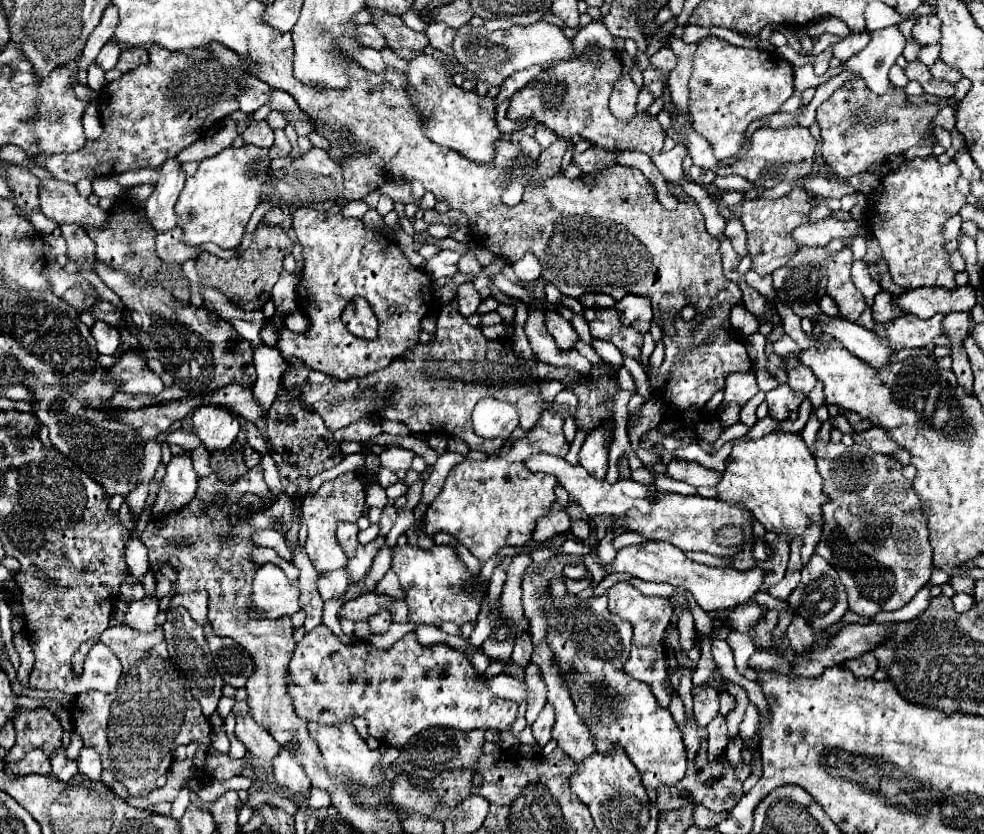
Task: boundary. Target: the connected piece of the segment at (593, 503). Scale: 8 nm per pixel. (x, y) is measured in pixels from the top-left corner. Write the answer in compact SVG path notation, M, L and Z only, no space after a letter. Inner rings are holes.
M534 454L534 456L526 458L524 466L528 466L528 470L532 470L532 472L544 472L544 474L556 476L558 484L570 494L570 500L574 500L578 506L582 506L588 516L598 516L598 514L624 516L632 508L636 508L640 512L650 512L652 510L652 504L650 504L652 498L648 496L648 486L646 484L638 484L634 480L618 480L614 484L610 484L606 480L596 480L582 466L578 466L578 464L572 466L564 458L552 456L552 454Z

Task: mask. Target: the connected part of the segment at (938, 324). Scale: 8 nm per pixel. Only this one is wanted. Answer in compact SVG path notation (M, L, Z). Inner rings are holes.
M904 314L892 322L876 324L874 332L880 334L880 338L888 338L888 346L892 346L894 352L902 348L920 348L942 334L942 318L942 314L936 314L922 320L914 314Z

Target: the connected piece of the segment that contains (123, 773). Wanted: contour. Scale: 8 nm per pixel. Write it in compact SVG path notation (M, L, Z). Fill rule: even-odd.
M120 624L108 628L96 642L98 640L122 660L122 676L112 694L86 692L76 696L74 726L84 746L98 750L104 770L110 770L132 796L148 796L156 788L156 778L168 772L174 748L180 744L186 746L194 738L200 746L208 746L208 774L212 778L222 782L242 774L246 766L244 760L232 762L228 754L220 754L212 748L210 722L192 696L186 674L168 656L160 626L150 634L142 634L128 624Z

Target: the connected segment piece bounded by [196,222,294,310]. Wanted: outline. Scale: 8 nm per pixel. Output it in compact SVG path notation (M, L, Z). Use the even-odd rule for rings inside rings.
M260 222L254 232L252 244L238 258L222 260L210 252L202 252L196 258L196 270L200 276L200 284L224 292L230 298L230 302L240 306L242 310L262 308L264 302L270 300L272 288L282 272L284 256L288 252L292 252L292 248L294 248L292 240L284 234L284 230L280 226L270 226L270 224Z

